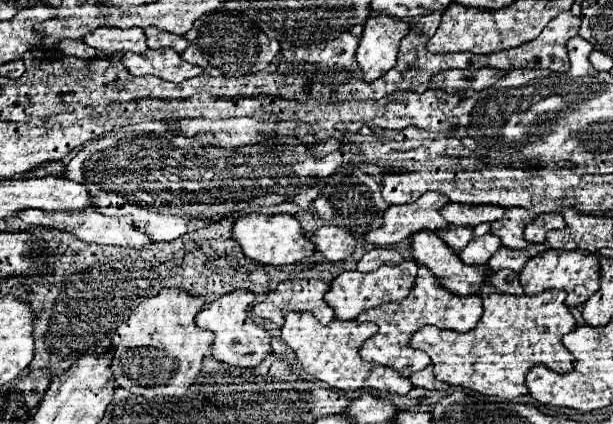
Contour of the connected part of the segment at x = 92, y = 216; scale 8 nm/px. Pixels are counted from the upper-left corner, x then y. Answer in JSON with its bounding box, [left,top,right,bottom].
[18,208,150,250]

